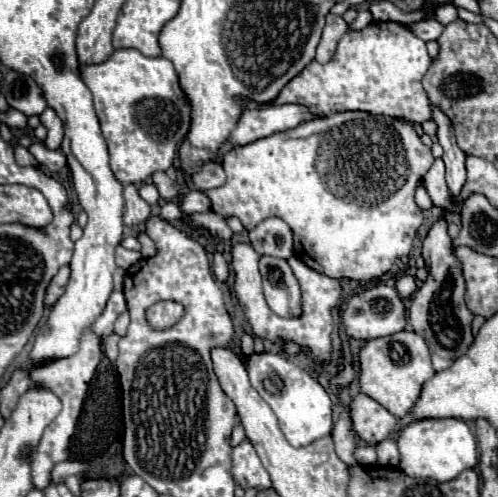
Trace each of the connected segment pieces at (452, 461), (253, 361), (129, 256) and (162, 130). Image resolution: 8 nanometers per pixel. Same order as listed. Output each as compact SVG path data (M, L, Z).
M424 419L404 427L396 437L400 449L400 465L406 475L434 481L450 481L462 471L476 467L478 447L470 427L462 419Z
M254 353L246 363L250 383L258 395L272 407L280 429L292 447L304 447L332 431L332 401L328 391L312 379L304 369L276 353Z
M122 245L116 247L116 263L118 263L120 267L128 269L128 267L132 267L134 263L138 263L140 259L142 259L140 253L136 253L136 251L126 251Z
M118 49L102 65L84 67L82 79L94 97L94 109L110 151L110 169L124 187L138 185L152 177L156 171L166 171L172 167L178 145L190 131L190 103L180 87L174 65L168 59L146 57L136 49Z

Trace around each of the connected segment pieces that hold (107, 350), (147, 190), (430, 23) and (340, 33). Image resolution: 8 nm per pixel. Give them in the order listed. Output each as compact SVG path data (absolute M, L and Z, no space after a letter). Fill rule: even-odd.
M114 333L104 341L102 351L104 351L104 355L110 359L110 363L116 361L116 357L118 357L118 337L116 337Z
M144 183L144 185L140 185L138 193L140 193L140 197L142 197L148 205L156 205L158 199L160 199L160 195L158 195L158 191L156 191L156 187L154 187L152 183Z
M426 19L426 21L414 21L414 23L410 23L408 29L418 39L422 39L422 41L428 43L428 41L436 41L440 37L440 33L442 33L444 27L438 21L434 21L434 19Z
M328 15L326 17L326 25L324 25L324 33L322 33L322 39L320 39L320 45L316 49L316 61L318 63L328 63L332 57L334 57L334 51L336 51L336 45L338 41L348 33L348 23L338 17L338 15Z

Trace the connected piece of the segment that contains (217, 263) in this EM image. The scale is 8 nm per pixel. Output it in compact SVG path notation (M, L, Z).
M214 255L214 261L212 261L212 273L218 281L226 281L228 275L230 275L230 269L228 269L228 263L222 255Z

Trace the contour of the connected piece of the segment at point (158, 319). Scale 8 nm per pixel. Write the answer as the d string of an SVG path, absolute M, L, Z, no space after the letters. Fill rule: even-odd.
M158 301L146 311L146 319L154 331L166 331L182 319L184 311L184 305L178 301Z

